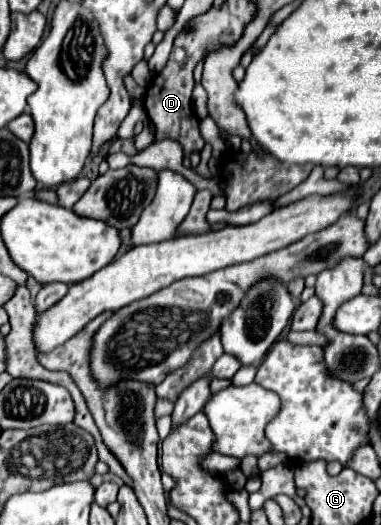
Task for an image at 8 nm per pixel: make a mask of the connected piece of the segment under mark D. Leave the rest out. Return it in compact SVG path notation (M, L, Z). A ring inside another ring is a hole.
M180 32L174 40L174 48L172 54L168 58L168 64L164 66L164 70L160 72L160 76L156 76L146 92L146 112L150 116L150 120L156 126L156 136L154 140L176 140L182 150L184 156L188 158L192 152L200 152L204 146L204 140L198 132L198 118L192 110L192 88L194 88L194 66L200 62L202 52L208 48L208 38L202 36L202 32L192 32L192 34L184 34Z

